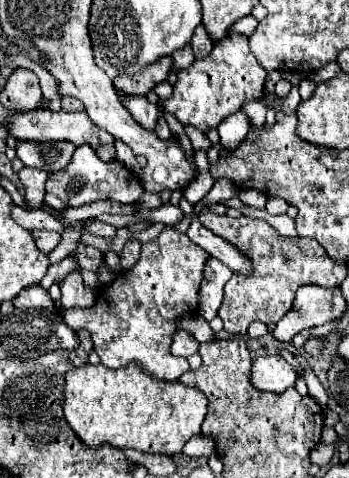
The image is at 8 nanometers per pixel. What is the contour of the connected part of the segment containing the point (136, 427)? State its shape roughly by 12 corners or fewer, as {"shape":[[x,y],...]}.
{"shape":[[135,362],[65,376],[63,412],[91,448],[173,456],[207,398]]}

